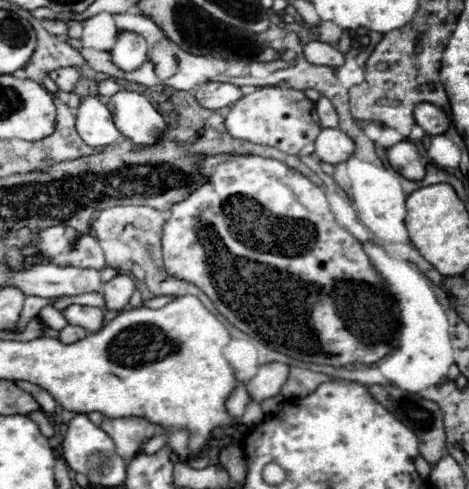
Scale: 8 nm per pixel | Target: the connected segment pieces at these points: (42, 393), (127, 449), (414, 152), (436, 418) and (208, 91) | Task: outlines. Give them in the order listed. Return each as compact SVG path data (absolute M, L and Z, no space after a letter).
M16 382L16 386L22 388L22 390L26 390L26 392L30 392L30 394L34 396L34 400L40 404L40 408L42 408L48 416L54 416L56 400L54 400L44 388L40 388L40 386L36 386L36 384L30 384L30 382Z
M138 416L106 418L100 428L114 440L116 452L120 452L124 460L132 460L142 454L144 442L156 434L156 424Z
M402 140L394 146L390 146L386 150L386 158L388 158L390 166L408 180L422 180L422 176L426 172L426 162L422 160L416 144L412 144L408 140Z
M392 384L388 386L368 386L370 394L380 400L380 404L384 404L396 418L400 418L406 426L410 426L410 430L418 436L420 440L420 454L424 456L424 460L434 466L440 458L442 458L442 450L446 446L446 432L444 432L444 422L442 422L442 412L438 408L438 404L424 400L418 394L410 394L404 392L402 388L396 388Z
M206 82L196 90L196 100L208 110L218 110L218 108L228 108L236 100L240 100L242 92L234 84L226 82Z

